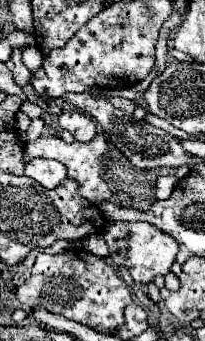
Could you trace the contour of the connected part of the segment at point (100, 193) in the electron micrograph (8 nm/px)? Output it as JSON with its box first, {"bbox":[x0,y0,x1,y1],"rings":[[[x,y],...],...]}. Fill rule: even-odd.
{"bbox":[24,133,112,205],"rings":[[[100,133],[100,135],[96,135],[92,141],[88,141],[88,143],[78,143],[78,141],[74,141],[74,143],[64,143],[60,137],[40,137],[40,139],[36,139],[36,141],[32,141],[32,143],[26,143],[26,157],[24,157],[24,161],[28,163],[30,159],[34,159],[34,157],[46,157],[46,159],[56,159],[56,161],[60,161],[62,165],[66,165],[66,173],[68,173],[68,177],[70,179],[74,179],[80,187],[78,187],[78,193],[84,197],[84,199],[88,199],[90,203],[94,203],[94,205],[100,205],[100,203],[104,203],[104,201],[110,201],[112,199],[112,191],[110,191],[110,187],[108,187],[108,183],[104,181],[104,173],[106,173],[106,169],[104,169],[104,155],[108,153],[108,143],[106,143],[106,137]]]}

